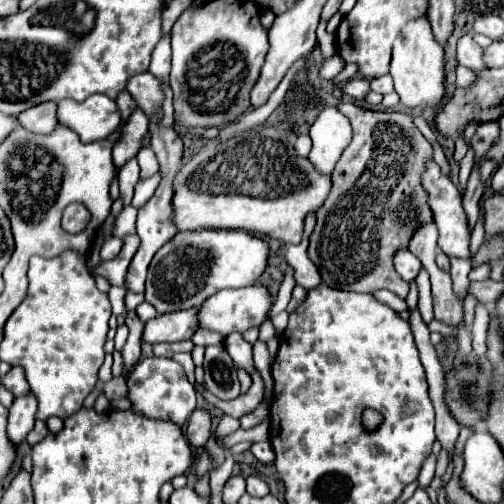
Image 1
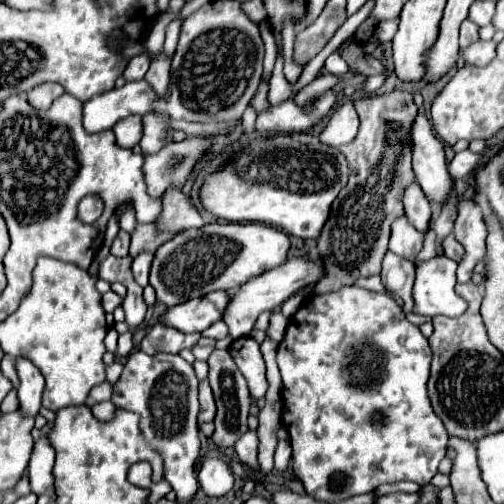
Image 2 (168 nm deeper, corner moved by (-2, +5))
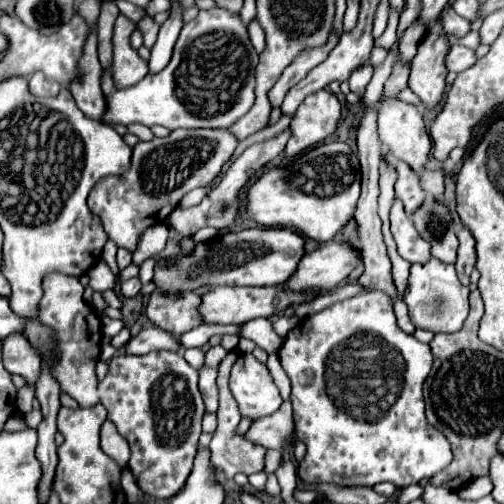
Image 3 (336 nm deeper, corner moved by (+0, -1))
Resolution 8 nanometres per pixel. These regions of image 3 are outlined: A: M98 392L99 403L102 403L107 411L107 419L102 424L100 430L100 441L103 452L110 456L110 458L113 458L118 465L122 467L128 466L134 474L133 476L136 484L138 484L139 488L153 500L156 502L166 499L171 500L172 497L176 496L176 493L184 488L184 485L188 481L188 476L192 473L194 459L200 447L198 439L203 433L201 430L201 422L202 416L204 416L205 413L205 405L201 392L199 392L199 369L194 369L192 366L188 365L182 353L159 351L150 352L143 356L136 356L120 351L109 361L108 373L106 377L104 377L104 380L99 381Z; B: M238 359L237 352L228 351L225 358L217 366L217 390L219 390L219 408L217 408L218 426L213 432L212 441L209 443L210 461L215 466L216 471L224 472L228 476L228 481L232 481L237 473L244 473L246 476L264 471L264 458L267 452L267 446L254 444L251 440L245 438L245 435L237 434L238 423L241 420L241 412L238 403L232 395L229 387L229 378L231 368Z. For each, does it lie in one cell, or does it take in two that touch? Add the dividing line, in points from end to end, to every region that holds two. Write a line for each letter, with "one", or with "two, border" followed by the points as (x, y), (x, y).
A: two, border (107, 419), (110, 420), (127, 442), (130, 453), (128, 465)
B: one

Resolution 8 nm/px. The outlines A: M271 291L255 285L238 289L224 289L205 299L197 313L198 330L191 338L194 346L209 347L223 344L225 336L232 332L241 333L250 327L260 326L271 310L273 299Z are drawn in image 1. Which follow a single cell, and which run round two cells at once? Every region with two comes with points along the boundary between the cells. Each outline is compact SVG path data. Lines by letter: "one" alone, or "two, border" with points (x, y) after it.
A: two, border (199, 328), (216, 330), (224, 336)

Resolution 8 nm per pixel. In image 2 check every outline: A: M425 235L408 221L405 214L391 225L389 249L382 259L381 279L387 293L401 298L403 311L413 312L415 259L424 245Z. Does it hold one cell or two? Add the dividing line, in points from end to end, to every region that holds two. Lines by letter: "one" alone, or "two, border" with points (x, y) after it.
A: two, border (389, 248), (391, 251), (413, 262)

